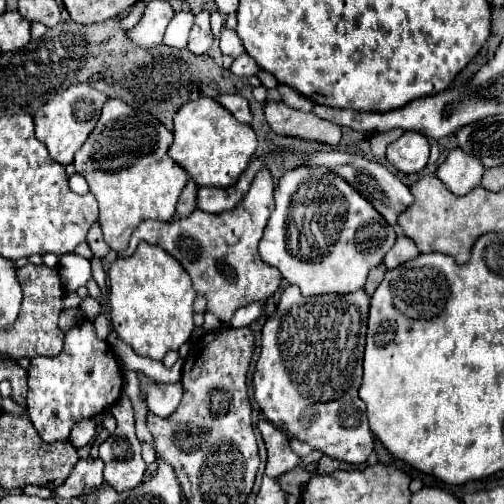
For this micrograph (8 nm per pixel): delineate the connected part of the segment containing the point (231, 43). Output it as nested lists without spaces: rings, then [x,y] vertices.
[[[222,29],[222,35],[220,35],[220,49],[222,49],[222,54],[230,55],[230,57],[240,57],[244,51],[244,45],[240,41],[240,37],[236,35],[236,31],[230,31],[230,29]]]

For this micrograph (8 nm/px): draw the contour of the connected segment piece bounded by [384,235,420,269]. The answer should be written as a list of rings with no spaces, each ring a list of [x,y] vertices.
[[[400,235],[400,237],[396,239],[394,247],[386,253],[384,265],[386,265],[388,269],[394,269],[394,267],[398,267],[398,265],[402,265],[402,263],[414,259],[418,253],[420,253],[418,247],[416,247],[406,235]]]

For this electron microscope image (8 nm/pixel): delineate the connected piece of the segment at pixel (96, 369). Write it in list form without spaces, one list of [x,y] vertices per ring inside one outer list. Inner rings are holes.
[[[82,321],[78,327],[70,329],[66,333],[66,341],[64,341],[64,349],[60,355],[56,357],[34,357],[30,361],[30,369],[28,369],[28,417],[34,423],[40,439],[44,443],[54,443],[54,441],[64,441],[70,435],[70,429],[76,421],[80,419],[88,419],[88,417],[96,417],[104,411],[108,411],[118,397],[122,395],[122,369],[120,363],[116,359],[116,355],[112,353],[112,347],[106,341],[100,341],[96,337],[96,329],[92,321]]]

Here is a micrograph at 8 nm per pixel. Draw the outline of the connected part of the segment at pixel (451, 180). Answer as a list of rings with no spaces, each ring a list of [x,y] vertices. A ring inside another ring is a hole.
[[[456,147],[448,153],[436,175],[454,195],[466,195],[472,189],[480,187],[484,167],[482,163],[478,163],[478,159],[466,155],[460,147]]]

